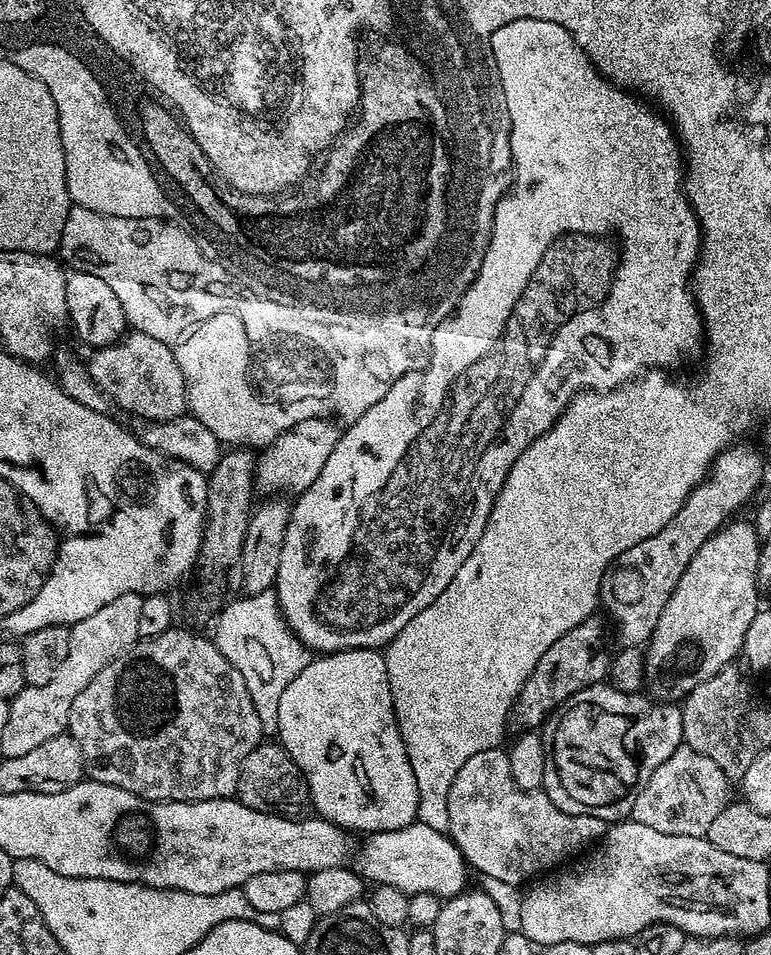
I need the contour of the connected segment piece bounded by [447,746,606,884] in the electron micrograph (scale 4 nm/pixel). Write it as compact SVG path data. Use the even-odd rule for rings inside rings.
M500 746L474 754L474 758L469 758L466 766L458 770L450 786L448 809L447 835L456 849L475 871L477 868L482 875L500 884L531 881L536 878L531 876L539 872L548 874L567 865L576 858L571 856L578 855L583 848L591 849L606 831L606 821L602 818L566 814L566 810L558 810L558 806L550 802L543 790L523 792L510 774L507 751Z

